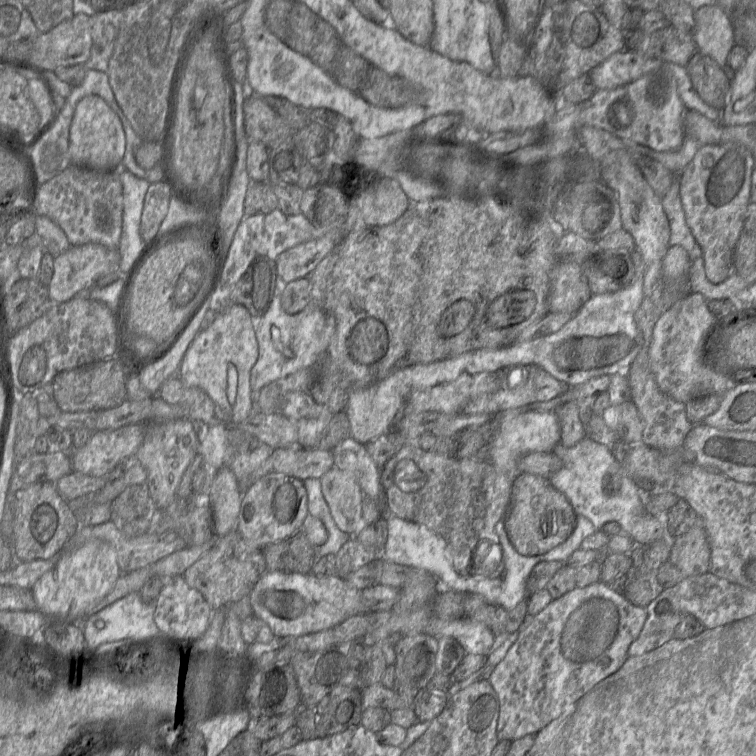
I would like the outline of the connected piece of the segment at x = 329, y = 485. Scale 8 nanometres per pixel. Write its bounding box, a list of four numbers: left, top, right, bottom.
[320,468,363,536]

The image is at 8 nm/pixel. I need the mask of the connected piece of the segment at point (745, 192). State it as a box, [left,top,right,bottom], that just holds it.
[679,143,755,284]

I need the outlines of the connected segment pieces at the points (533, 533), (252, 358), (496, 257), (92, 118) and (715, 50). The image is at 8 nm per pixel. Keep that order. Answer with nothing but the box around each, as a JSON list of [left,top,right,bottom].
[[505,473,576,555],[177,303,258,425],[306,196,558,412],[68,95,125,171],[692,5,735,82]]

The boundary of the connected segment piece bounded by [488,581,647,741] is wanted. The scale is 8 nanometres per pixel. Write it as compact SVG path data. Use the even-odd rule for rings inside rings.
M602 581L586 587L575 587L553 599L534 617L527 615L517 631L516 642L488 679L500 703L497 724L499 741L513 741L528 734L537 734L567 709L574 707L598 683L618 671L628 658L628 649L638 638L646 618L645 607L632 604Z

